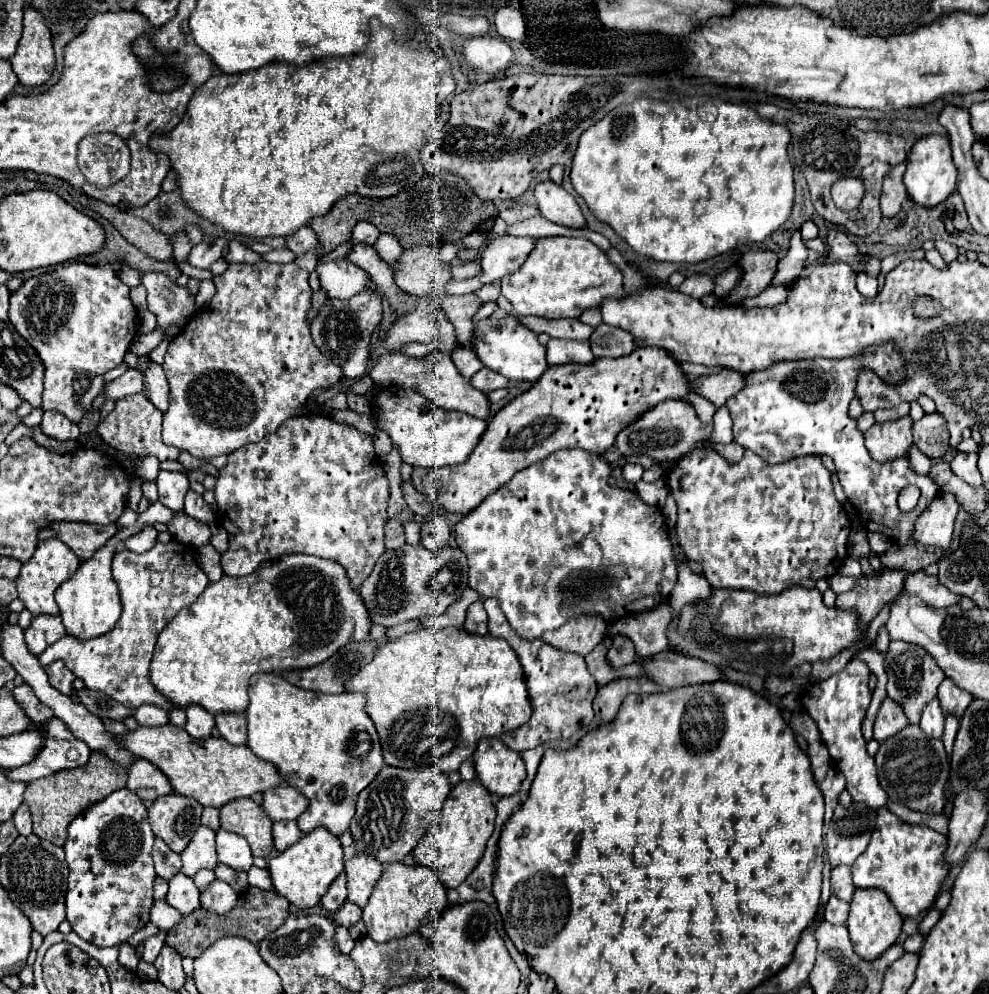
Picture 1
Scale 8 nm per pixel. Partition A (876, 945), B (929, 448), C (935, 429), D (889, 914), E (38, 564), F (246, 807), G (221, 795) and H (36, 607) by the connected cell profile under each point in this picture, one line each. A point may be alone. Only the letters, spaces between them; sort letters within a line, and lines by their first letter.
A D
B C
E H
F
G

